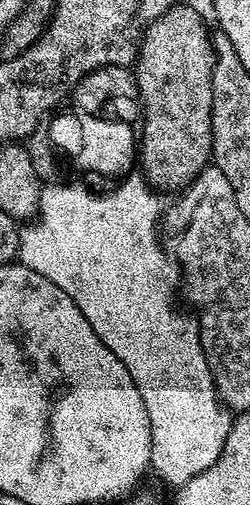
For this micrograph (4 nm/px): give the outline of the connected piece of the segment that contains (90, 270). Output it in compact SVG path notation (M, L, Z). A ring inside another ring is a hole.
M130 173L118 183L121 183L118 187L113 187L110 191L103 192L102 195L88 191L81 183L58 181L42 186L36 216L20 228L17 236L17 259L27 269L35 269L35 273L39 273L39 277L47 277L47 281L59 285L59 289L63 289L63 293L67 293L67 297L71 297L71 301L75 301L75 305L81 310L83 317L87 317L87 321L91 325L91 329L95 329L99 341L103 341L103 345L107 345L107 349L111 349L111 353L115 353L115 357L119 357L119 361L123 361L127 373L131 373L131 381L135 381L135 389L139 389L139 397L143 397L143 405L147 405L147 417L151 421L152 470L154 472L157 470L158 477L163 482L170 483L170 488L176 489L181 487L185 481L190 481L191 477L198 476L199 473L215 464L215 461L219 458L219 453L223 453L227 433L231 433L234 416L226 410L217 395L213 370L209 367L205 350L201 344L201 329L197 325L196 318L188 310L185 310L185 312L177 308L179 288L183 283L181 268L178 267L176 258L170 252L168 255L161 248L161 239L157 236L157 222L161 219L162 196L150 187L145 176L140 173Z

